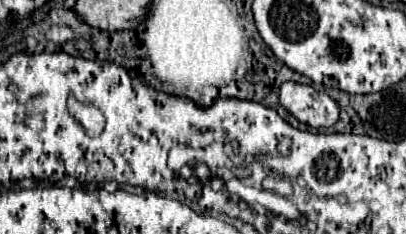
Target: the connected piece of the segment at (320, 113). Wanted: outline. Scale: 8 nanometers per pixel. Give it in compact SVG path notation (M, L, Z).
M287 81L279 89L279 103L301 123L309 127L331 127L339 119L337 103L327 95L315 91L311 85Z

